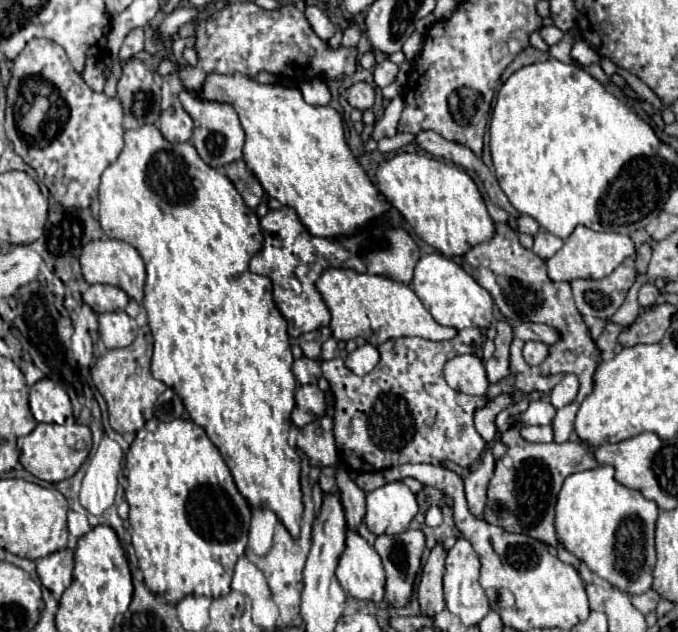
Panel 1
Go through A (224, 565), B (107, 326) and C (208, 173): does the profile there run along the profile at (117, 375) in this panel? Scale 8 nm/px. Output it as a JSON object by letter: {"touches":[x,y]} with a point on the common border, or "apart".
{"A":{"touches":[145,424]},"B":{"touches":[126,345]},"C":{"touches":[151,358]}}

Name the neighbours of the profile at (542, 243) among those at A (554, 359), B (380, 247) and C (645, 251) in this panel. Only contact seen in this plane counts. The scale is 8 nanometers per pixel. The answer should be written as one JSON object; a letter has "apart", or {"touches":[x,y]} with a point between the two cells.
{"A":{"touches":[537,254]},"B":"apart","C":"apart"}

